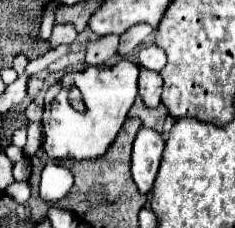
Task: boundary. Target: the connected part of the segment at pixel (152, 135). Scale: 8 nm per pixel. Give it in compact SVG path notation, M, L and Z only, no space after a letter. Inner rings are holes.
M151 127L139 129L132 147L131 174L141 193L149 193L153 189L163 147L165 147L165 141L159 131Z

